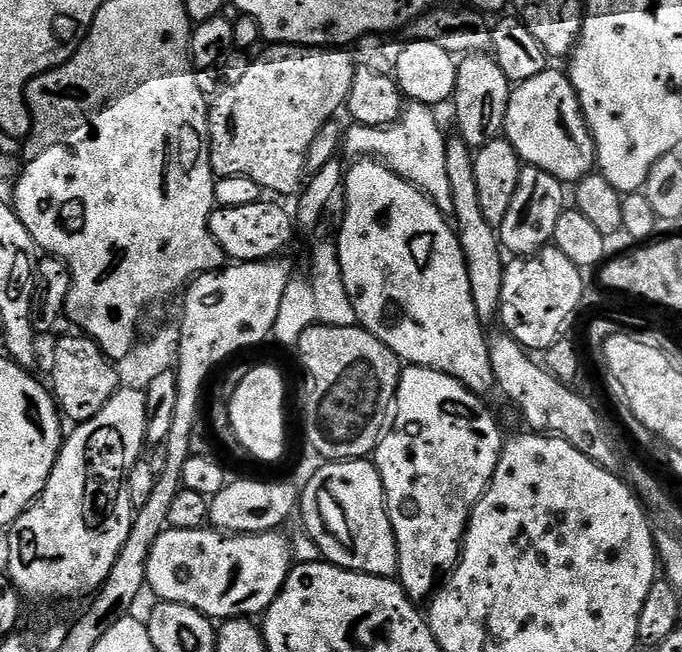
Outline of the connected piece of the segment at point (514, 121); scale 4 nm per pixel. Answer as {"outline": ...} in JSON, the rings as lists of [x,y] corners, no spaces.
{"outline":[[[545,70],[542,74],[513,87],[512,96],[508,99],[503,135],[512,143],[525,165],[546,170],[546,174],[558,178],[565,185],[572,186],[584,176],[593,175],[597,167],[596,143],[592,131],[588,129],[588,123],[584,121],[584,112],[580,108],[574,86],[563,71],[552,71]]]}

